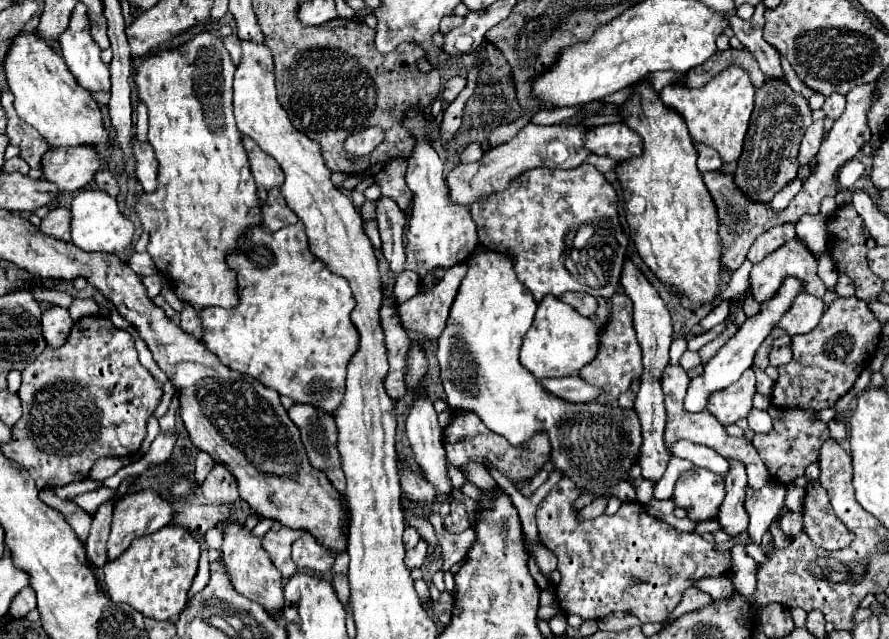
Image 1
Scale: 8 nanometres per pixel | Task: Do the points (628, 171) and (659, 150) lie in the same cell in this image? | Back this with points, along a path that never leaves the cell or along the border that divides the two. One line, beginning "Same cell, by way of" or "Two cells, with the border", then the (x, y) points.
Same cell, by way of (637, 176), (647, 159)

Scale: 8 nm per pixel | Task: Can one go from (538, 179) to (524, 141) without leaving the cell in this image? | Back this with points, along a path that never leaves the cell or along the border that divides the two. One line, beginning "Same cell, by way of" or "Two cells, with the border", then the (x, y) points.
Two cells, with the border (510, 183), (512, 183), (513, 180), (519, 179), (520, 175), (523, 175), (526, 171), (531, 171), (537, 169), (538, 167), (564, 169)

